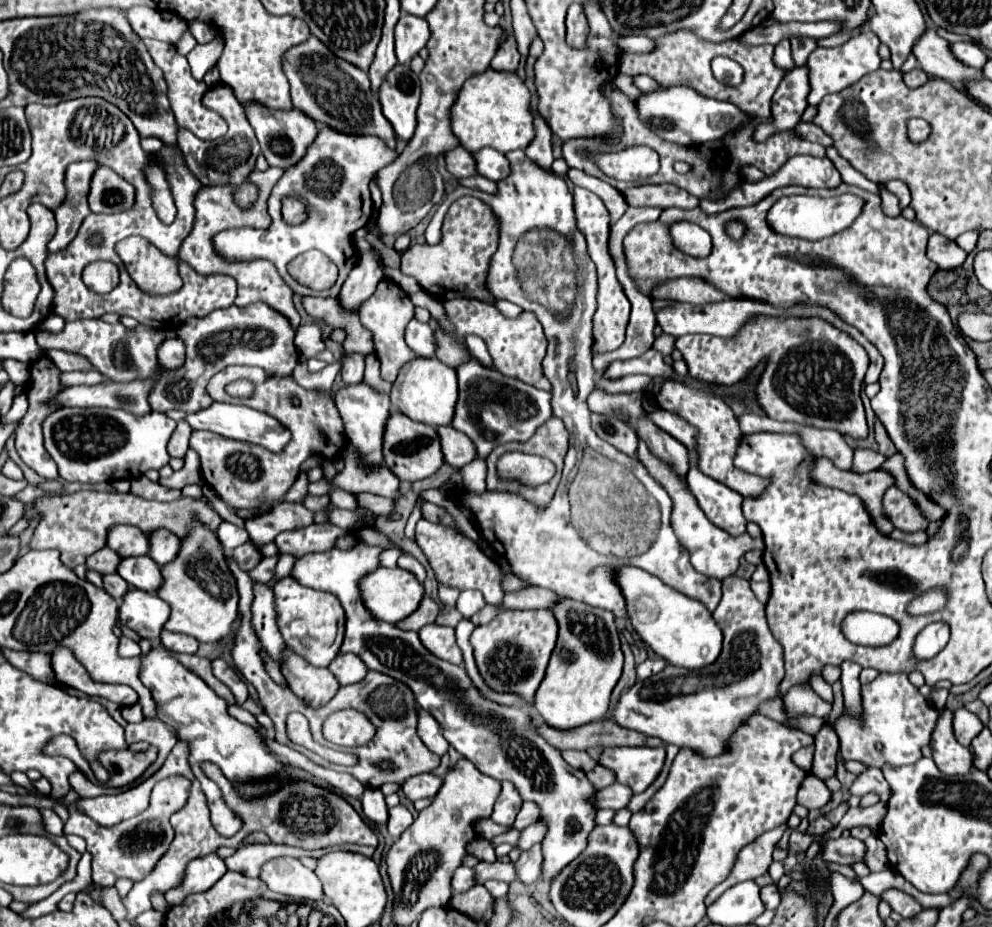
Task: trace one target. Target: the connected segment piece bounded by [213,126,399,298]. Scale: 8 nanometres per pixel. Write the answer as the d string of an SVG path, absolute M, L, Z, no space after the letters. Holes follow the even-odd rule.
M323 126L319 130L319 136L309 146L305 158L299 162L299 166L293 166L287 170L279 182L275 184L271 196L269 196L269 212L271 212L271 226L267 230L251 230L251 228L231 228L225 232L219 232L213 238L215 252L225 258L227 262L251 262L257 258L271 260L281 274L281 278L289 284L289 288L297 294L305 296L329 296L335 298L347 278L347 274L353 270L357 262L357 248L353 244L353 236L359 228L367 226L373 210L371 190L369 184L377 170L383 166L389 166L399 154L385 146L383 140L373 136L349 136L339 134L337 130L331 130L329 126ZM283 196L297 196L307 206L308 218L299 226L289 226L281 220L281 198ZM307 250L319 250L325 252L325 256L339 268L337 282L323 292L303 288L299 282L295 282L291 276L287 276L287 264L307 252Z

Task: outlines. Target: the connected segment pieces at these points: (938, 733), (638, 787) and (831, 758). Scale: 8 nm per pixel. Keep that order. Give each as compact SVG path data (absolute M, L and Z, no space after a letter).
M943 708L939 716L939 724L935 724L935 730L931 734L933 760L943 774L949 776L967 774L973 768L973 756L969 754L969 748L963 748L955 740L951 722L953 722L953 712Z
M603 748L597 764L615 774L615 782L629 786L633 794L647 790L659 776L665 760L665 748Z
M823 726L814 737L815 752L813 756L813 774L821 780L835 776L837 770L838 736L831 726Z

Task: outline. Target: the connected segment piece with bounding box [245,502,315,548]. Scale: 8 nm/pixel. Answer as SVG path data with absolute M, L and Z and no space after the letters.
M283 502L257 518L247 518L245 528L253 544L259 548L273 542L275 536L281 534L283 530L299 530L303 526L311 526L313 518L315 514L307 510L303 504Z

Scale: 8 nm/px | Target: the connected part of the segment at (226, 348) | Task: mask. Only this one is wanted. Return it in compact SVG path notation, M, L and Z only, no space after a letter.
M263 302L245 308L229 306L213 310L203 318L187 318L187 322L183 322L183 334L185 332L189 332L187 360L181 368L167 372L153 388L149 396L153 412L183 410L187 414L193 414L205 410L213 404L205 390L207 382L225 366L259 366L267 372L267 376L291 376L293 368L299 362L299 352L293 344L295 330L289 318L283 318L283 314L271 310L271 306Z

